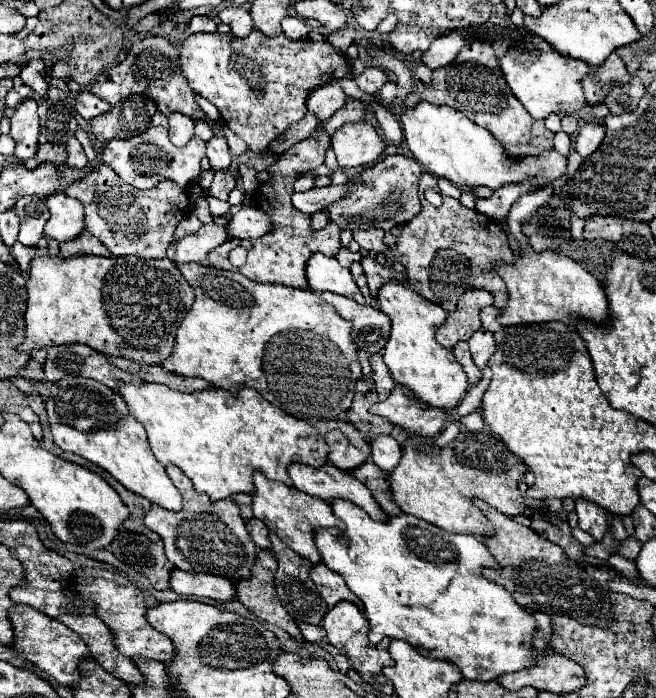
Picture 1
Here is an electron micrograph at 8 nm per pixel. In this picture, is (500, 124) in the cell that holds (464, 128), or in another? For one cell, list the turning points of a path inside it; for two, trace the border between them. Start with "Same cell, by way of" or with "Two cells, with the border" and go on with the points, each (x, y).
Two cells, with the border (433, 104), (450, 106), (455, 110), (459, 110), (469, 120), (475, 122), (477, 126), (486, 128), (502, 144), (504, 151), (512, 159), (525, 156)

